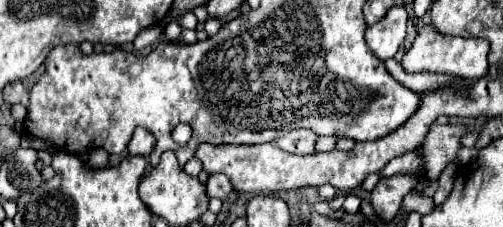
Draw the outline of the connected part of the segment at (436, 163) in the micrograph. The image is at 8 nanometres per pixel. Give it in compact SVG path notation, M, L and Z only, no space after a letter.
M433 124L425 140L419 144L417 152L421 152L423 164L425 164L425 174L431 180L437 180L437 176L443 172L447 162L455 162L457 150L461 148L459 138L467 134L467 128L463 126L439 126Z

